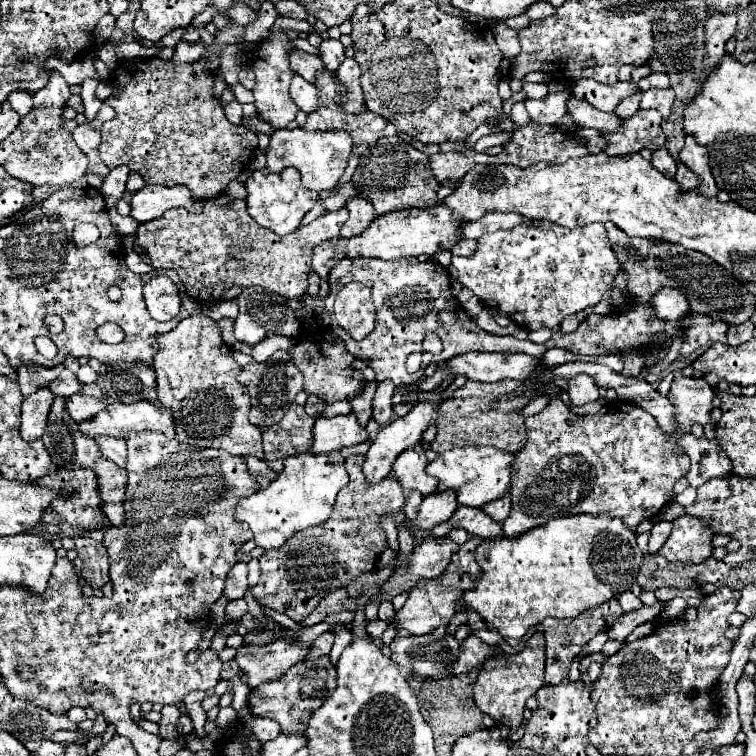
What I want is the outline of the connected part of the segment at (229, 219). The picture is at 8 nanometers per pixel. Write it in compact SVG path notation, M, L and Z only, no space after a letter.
M213 199L197 201L193 209L171 209L163 217L141 223L137 235L123 237L125 249L147 249L155 269L173 269L187 287L187 295L209 305L223 297L223 291L239 285L259 285L287 299L299 299L307 293L307 277L311 273L313 247L339 237L341 225L349 211L325 213L307 227L301 227L285 237L269 233L257 225L245 209L245 201L235 199L229 207L217 207Z

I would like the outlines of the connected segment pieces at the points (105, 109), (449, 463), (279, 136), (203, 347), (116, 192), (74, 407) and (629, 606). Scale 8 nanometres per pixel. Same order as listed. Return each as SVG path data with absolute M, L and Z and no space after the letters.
M104 104L102 105L97 118L92 122L91 127L95 130L100 131L102 128L102 125L115 117L115 111L110 106Z
M461 447L449 453L441 453L431 465L427 473L439 479L437 489L455 489L457 503L467 507L483 507L489 501L495 501L509 493L511 489L511 473L513 473L513 457L515 453L493 449L493 447Z
M279 129L271 135L267 149L267 169L271 173L295 167L301 173L305 189L329 191L335 189L353 149L353 141L345 131L303 131L303 129Z
M203 313L189 315L179 321L173 331L157 335L157 347L159 349L153 355L157 395L161 405L173 409L177 439L195 447L215 447L233 455L253 455L263 459L261 431L247 419L249 393L237 381L241 367L221 339L217 323Z
M115 167L109 171L109 175L103 181L103 187L99 189L101 195L105 197L107 206L115 205L123 197L129 173L131 173L129 167Z
M93 383L93 385L83 385L81 393L69 397L65 409L77 423L83 423L93 419L99 411L103 411L105 403L107 403L105 393L97 383Z
M630 591L622 593L617 599L625 613L632 611L633 609L638 609L643 605L640 599Z

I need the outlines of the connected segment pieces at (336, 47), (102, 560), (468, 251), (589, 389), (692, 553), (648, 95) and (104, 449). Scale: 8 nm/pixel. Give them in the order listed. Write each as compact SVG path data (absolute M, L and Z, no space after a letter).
M327 39L327 41L321 43L319 51L321 51L321 59L325 61L325 67L335 73L339 69L341 61L345 59L345 47L341 45L341 41Z
M73 537L77 555L83 559L83 569L81 577L91 585L91 587L103 587L109 581L109 563L107 563L107 549L103 543L89 539L89 537Z
M465 239L465 241L457 243L457 245L451 249L451 253L453 253L453 255L463 255L463 257L465 257L465 255L473 255L475 249L477 249L477 241Z
M573 377L573 381L567 381L569 383L569 397L573 401L573 405L585 405L585 403L591 403L591 401L597 401L599 399L599 391L597 391L597 385L593 385L593 379L591 377Z
M681 515L673 521L673 531L659 553L669 561L701 563L713 555L713 537L715 533L705 521Z
M649 89L643 93L641 109L657 109L663 115L663 119L667 119L671 113L673 101L675 101L673 89Z
M99 435L99 437L97 437L97 443L99 443L101 453L103 453L109 461L117 463L119 467L125 467L125 461L127 461L127 445L125 445L123 439L119 439L119 437L109 437L109 435Z

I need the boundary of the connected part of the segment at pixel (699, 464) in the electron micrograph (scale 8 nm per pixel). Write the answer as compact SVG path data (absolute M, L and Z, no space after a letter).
M683 433L683 437L677 439L675 449L683 451L691 459L691 469L687 473L691 487L701 487L711 477L727 479L729 475L733 475L733 463L715 439Z

